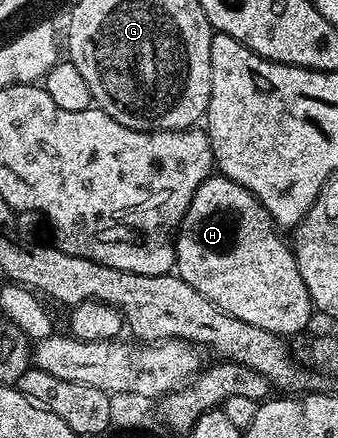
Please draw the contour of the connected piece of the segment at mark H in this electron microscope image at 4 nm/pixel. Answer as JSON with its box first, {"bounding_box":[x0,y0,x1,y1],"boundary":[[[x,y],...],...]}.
{"bounding_box":[172,174,316,338],"boundary":[[[211,174],[200,190],[192,194],[192,202],[172,241],[176,274],[188,282],[192,290],[204,294],[208,302],[232,314],[232,318],[240,318],[240,322],[248,322],[248,326],[260,326],[260,330],[268,330],[277,336],[291,338],[309,326],[310,319],[316,316],[316,309],[310,301],[308,288],[304,286],[304,278],[300,278],[291,245],[287,241],[285,244],[278,235],[279,229],[268,210],[264,210],[262,203],[247,188],[232,182],[227,176]]]}

